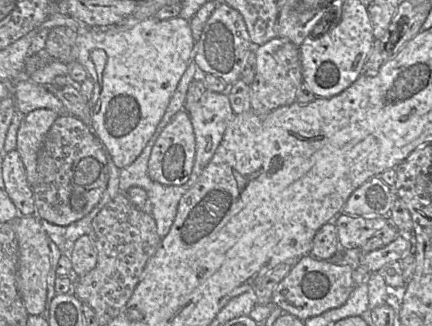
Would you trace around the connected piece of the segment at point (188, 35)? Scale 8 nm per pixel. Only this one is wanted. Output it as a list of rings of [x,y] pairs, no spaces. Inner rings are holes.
[[[155,17],[146,19],[133,28],[124,32],[77,32],[77,61],[81,63],[87,71],[87,78],[91,79],[93,82],[93,93],[89,101],[90,113],[91,113],[91,123],[92,127],[106,146],[109,154],[112,157],[115,165],[122,169],[135,161],[135,159],[141,154],[147,142],[153,136],[157,125],[161,121],[166,109],[169,105],[170,99],[174,94],[177,85],[184,74],[189,61],[194,60],[194,46],[195,40],[192,35],[189,20],[183,19],[181,17],[171,18],[168,20],[158,20]]]

